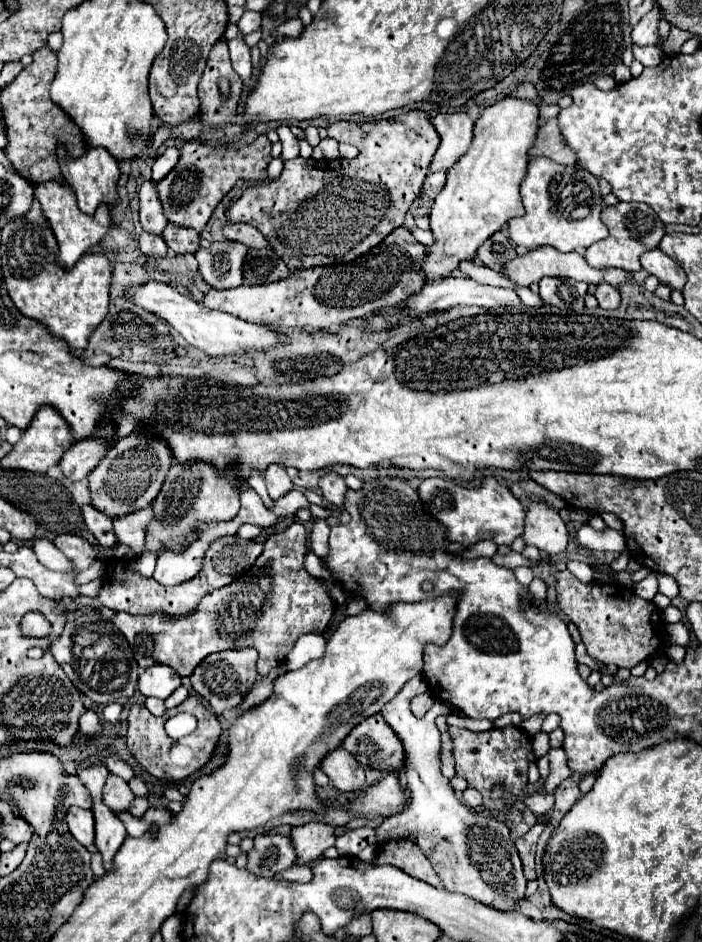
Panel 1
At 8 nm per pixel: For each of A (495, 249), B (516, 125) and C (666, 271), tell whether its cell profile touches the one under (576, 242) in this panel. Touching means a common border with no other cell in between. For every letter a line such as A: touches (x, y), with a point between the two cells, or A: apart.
A: touches (511, 241)
B: touches (520, 195)
C: apart

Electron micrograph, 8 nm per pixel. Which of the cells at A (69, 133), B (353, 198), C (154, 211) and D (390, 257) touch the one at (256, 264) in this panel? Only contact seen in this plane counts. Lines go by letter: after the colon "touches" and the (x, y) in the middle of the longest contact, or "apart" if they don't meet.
A: apart
B: touches (280, 258)
C: apart
D: touches (268, 282)

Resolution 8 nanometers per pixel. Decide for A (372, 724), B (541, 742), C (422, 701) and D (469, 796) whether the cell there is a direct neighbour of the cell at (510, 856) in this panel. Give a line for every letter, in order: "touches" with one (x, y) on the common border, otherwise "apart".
A: touches (398, 737)
B: apart
C: touches (411, 709)
D: touches (468, 806)

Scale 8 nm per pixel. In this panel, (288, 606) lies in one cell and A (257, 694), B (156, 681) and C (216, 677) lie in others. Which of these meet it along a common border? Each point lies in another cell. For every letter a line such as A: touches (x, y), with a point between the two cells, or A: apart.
A: touches (272, 670)
B: touches (166, 665)
C: touches (232, 649)

